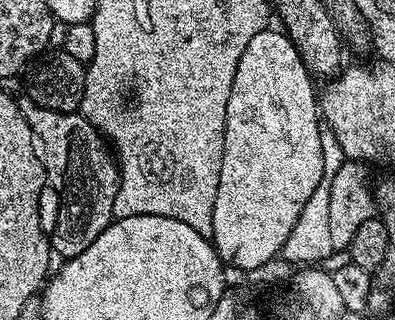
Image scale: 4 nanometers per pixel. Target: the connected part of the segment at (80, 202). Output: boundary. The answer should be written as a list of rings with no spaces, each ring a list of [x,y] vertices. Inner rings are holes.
[[[27,98],[21,99],[19,106],[36,137],[47,183],[60,195],[56,225],[50,228],[53,253],[60,258],[82,254],[114,219],[114,198],[120,189],[118,161],[105,137],[79,111],[46,110]]]

